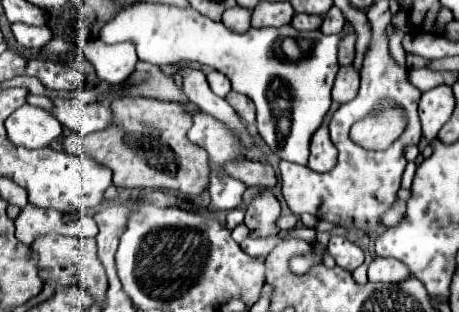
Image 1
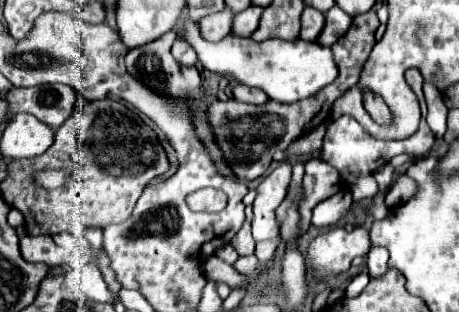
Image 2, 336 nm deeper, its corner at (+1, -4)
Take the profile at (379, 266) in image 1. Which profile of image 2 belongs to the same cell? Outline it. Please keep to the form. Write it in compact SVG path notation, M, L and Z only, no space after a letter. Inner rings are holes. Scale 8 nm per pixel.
M373 247L373 249L367 253L367 269L369 269L369 277L371 277L371 279L381 277L381 275L389 269L389 267L387 267L387 261L389 261L387 249L383 249L383 247Z

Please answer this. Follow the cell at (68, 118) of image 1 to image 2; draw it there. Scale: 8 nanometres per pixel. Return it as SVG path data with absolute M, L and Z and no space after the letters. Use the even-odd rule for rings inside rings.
M53 83L19 89L15 87L5 95L13 113L31 113L51 129L59 129L63 121L73 113L77 93L69 85Z

